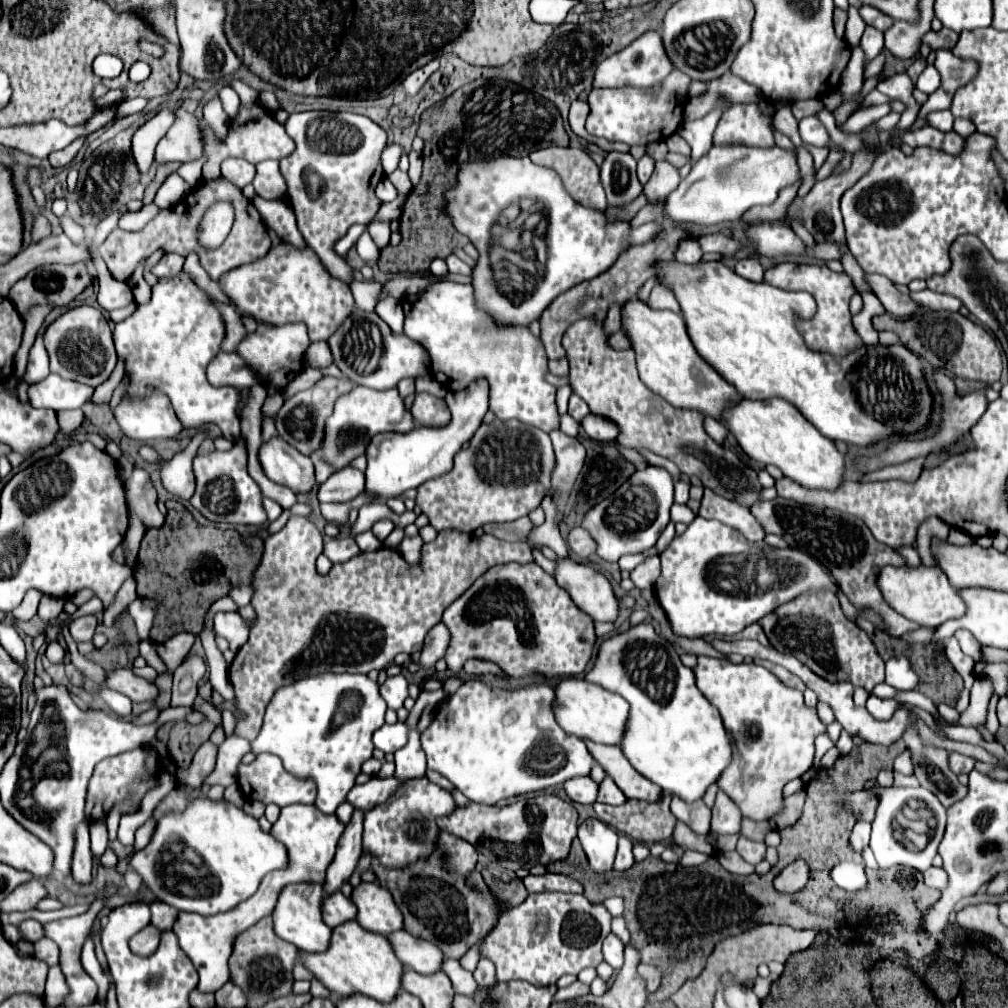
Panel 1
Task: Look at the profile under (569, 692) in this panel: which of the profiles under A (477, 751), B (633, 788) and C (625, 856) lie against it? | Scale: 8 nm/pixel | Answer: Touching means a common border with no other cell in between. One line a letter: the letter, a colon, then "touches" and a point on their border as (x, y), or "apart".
A: touches (558, 722)
B: touches (599, 742)
C: apart

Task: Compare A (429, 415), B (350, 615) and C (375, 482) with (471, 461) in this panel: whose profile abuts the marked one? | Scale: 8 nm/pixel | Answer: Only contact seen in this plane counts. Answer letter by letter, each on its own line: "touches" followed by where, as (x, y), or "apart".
A: apart
B: touches (456, 530)
C: touches (441, 474)

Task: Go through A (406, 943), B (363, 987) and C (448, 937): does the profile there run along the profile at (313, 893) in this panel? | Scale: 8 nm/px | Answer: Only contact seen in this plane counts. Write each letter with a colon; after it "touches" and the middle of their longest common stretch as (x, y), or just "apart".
A: apart
B: touches (319, 950)
C: apart

